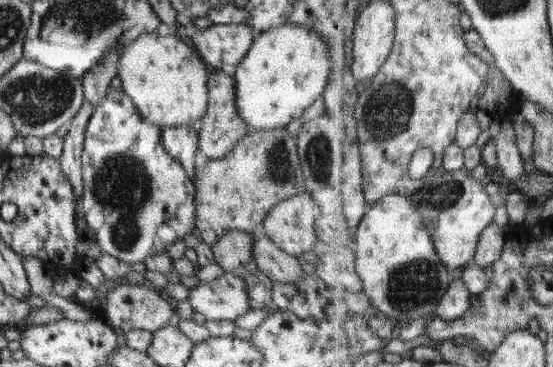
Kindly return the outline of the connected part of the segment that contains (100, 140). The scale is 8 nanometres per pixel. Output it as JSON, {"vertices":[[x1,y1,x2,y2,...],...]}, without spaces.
{"vertices":[[123,90,108,91,94,107,85,129,81,154,83,196,81,206,86,223,94,230,102,253,126,263,142,263,152,255,162,255,171,244,195,228,196,186,185,170,166,151,163,129,142,117,140,110]]}

